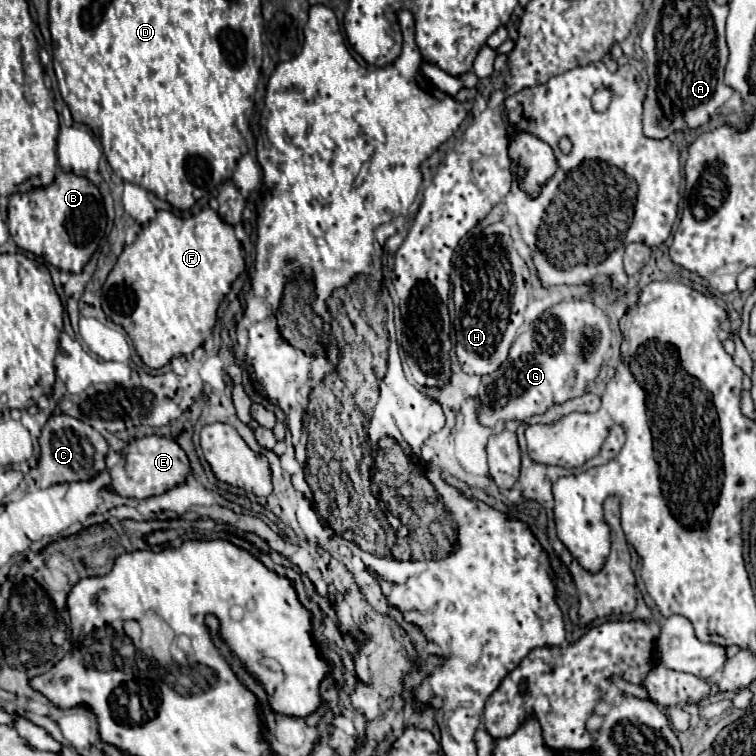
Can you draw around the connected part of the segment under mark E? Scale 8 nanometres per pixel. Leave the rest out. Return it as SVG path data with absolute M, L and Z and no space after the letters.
M164 436L136 438L124 446L120 456L122 456L122 460L118 462L118 466L108 470L110 488L118 496L138 498L138 500L150 498L150 496L166 492L172 486L182 484L186 480L186 476L190 474L190 464L188 464L184 450L174 440L168 440Z

